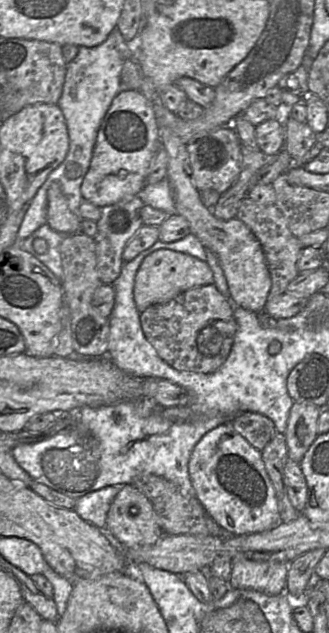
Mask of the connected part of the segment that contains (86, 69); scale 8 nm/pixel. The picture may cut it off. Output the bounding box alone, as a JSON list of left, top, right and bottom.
[17,33,124,241]

